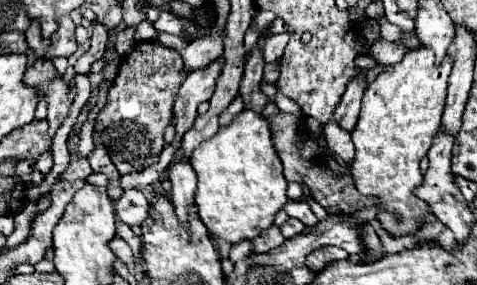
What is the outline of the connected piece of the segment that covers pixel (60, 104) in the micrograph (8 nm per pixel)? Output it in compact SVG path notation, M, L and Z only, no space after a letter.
M32 58L28 62L28 68L24 72L24 84L34 90L44 90L40 92L40 98L48 102L48 136L54 136L54 132L60 128L60 124L66 120L70 112L70 86L56 72L52 60L46 58Z

